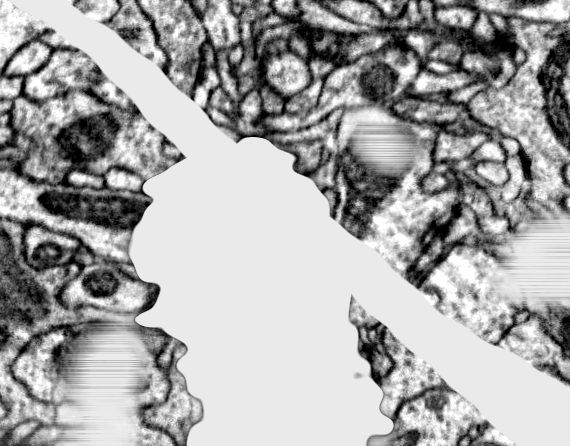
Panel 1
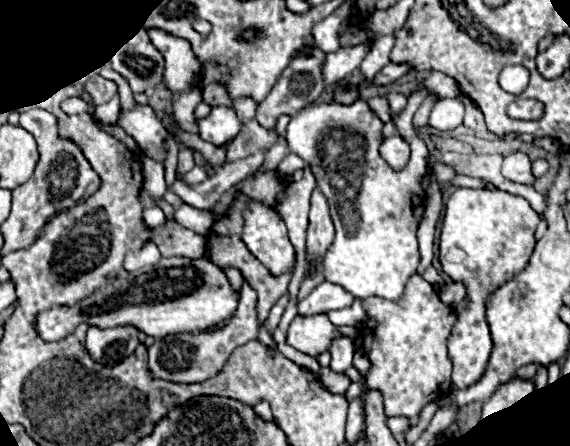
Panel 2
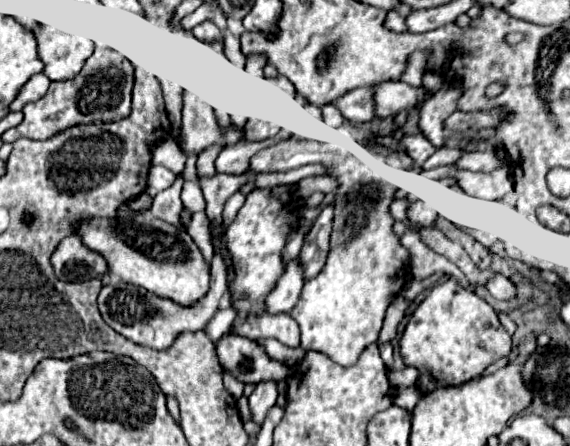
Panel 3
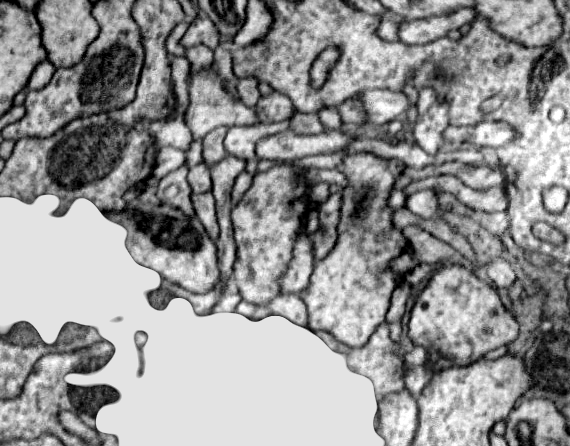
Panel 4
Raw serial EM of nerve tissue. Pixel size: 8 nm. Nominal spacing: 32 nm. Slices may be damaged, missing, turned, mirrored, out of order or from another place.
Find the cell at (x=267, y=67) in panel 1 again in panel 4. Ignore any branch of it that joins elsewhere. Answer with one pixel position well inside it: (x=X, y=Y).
(x=272, y=108)

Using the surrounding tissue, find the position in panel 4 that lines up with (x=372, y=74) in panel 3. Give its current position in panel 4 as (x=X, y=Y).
(x=369, y=81)

